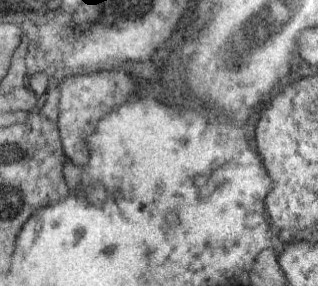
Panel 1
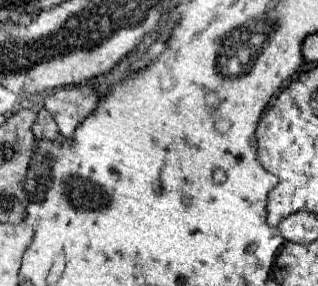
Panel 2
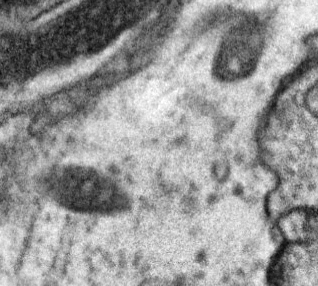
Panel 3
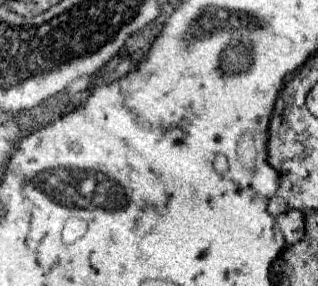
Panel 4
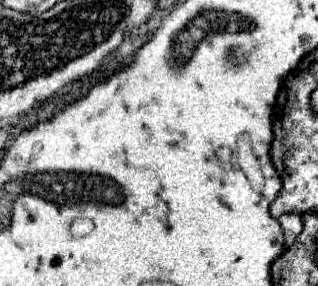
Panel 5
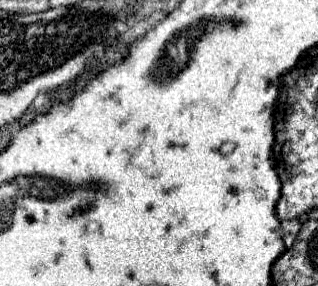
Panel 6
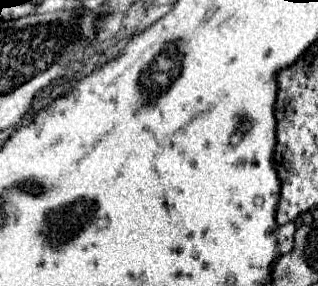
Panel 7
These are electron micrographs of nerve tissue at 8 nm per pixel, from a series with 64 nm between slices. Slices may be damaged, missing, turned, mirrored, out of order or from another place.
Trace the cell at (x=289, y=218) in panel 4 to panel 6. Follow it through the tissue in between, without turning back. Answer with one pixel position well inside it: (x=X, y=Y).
(x=291, y=228)

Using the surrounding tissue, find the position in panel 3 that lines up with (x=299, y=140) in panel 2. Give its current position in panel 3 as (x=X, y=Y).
(x=299, y=140)

